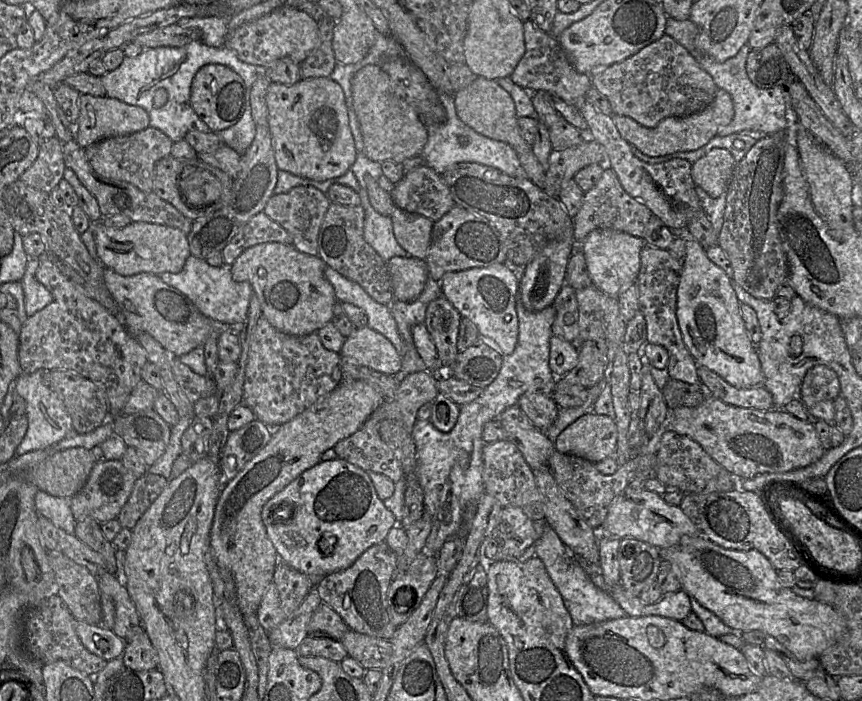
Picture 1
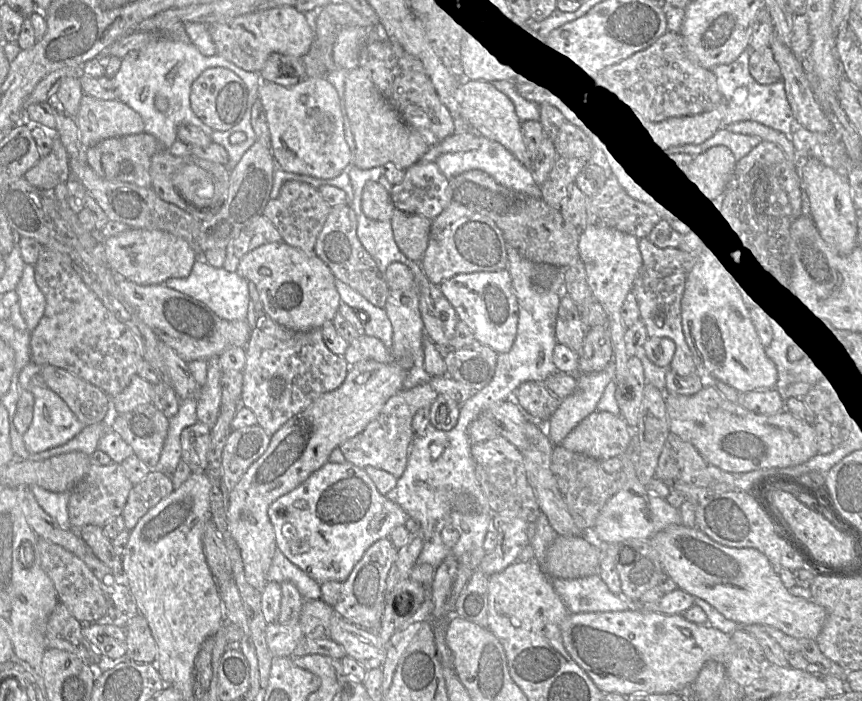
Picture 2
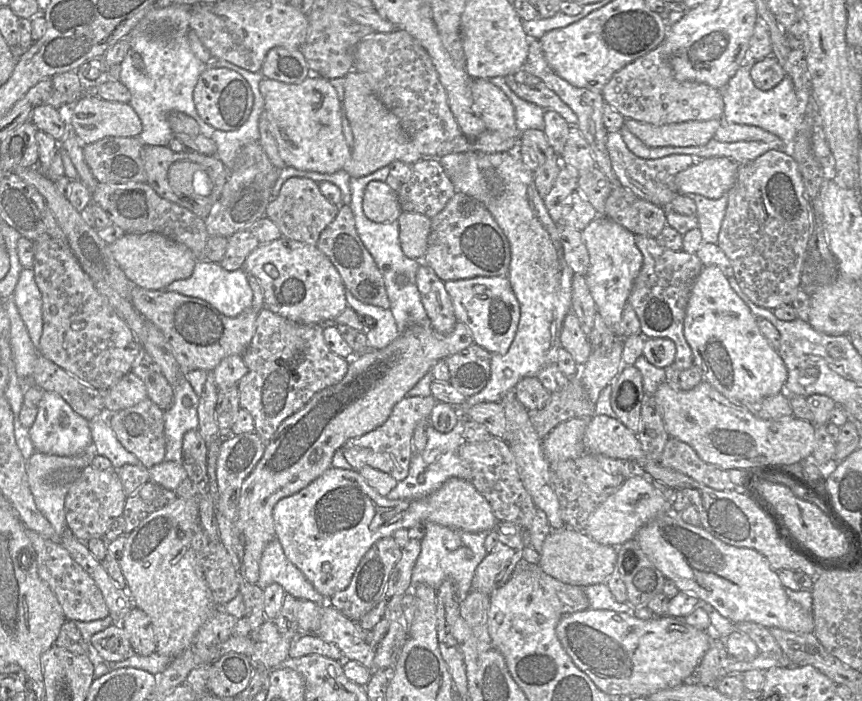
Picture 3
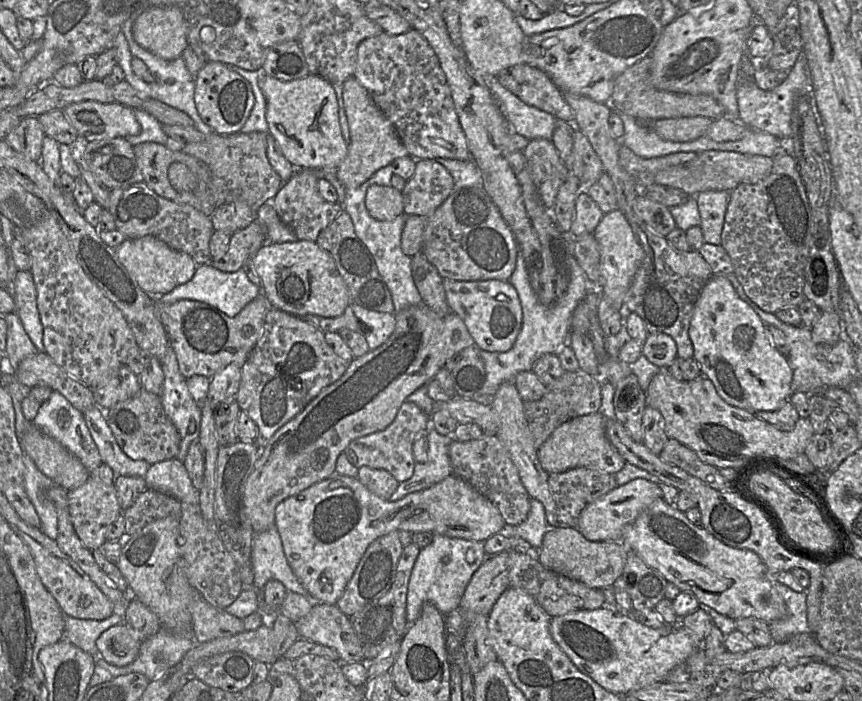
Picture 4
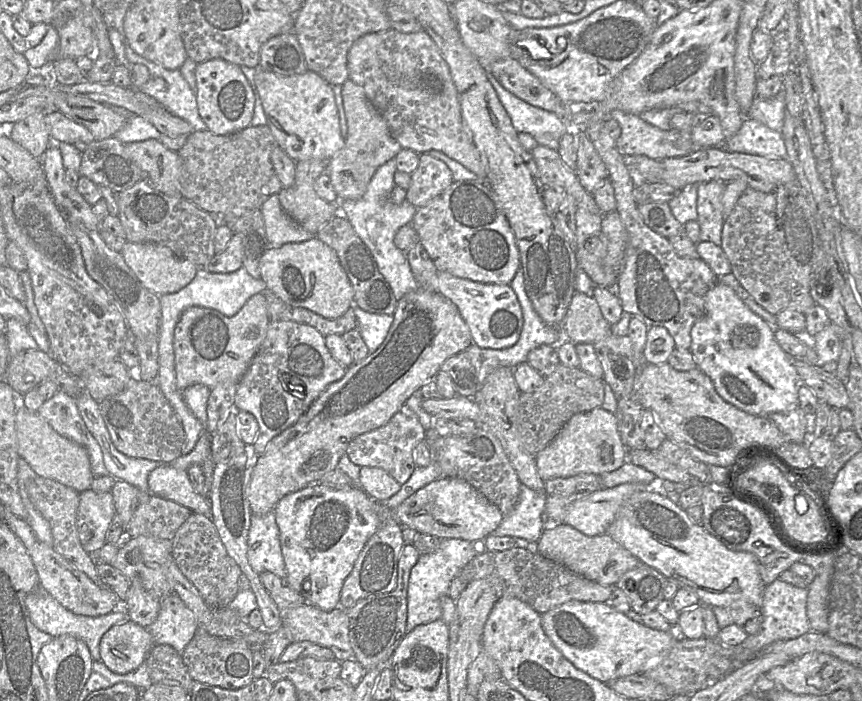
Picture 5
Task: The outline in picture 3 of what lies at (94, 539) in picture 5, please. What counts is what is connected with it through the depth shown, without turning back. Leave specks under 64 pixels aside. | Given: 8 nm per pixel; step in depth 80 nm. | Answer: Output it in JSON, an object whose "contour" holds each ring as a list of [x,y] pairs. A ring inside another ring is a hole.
{"contour":[[[88,465],[72,483],[65,497],[67,527],[78,540],[84,543],[92,538],[104,537],[114,520],[123,515],[126,499],[116,469],[98,470]]]}

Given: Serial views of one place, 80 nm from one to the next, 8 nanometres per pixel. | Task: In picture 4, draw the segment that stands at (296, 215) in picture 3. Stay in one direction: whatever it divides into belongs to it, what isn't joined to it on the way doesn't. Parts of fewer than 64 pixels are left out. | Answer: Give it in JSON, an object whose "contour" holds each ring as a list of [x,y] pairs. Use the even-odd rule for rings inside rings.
{"contour":[[[300,169],[285,181],[272,200],[281,221],[287,225],[299,240],[315,241],[319,233],[326,228],[342,211],[342,206],[325,200],[318,190],[316,170]]]}

